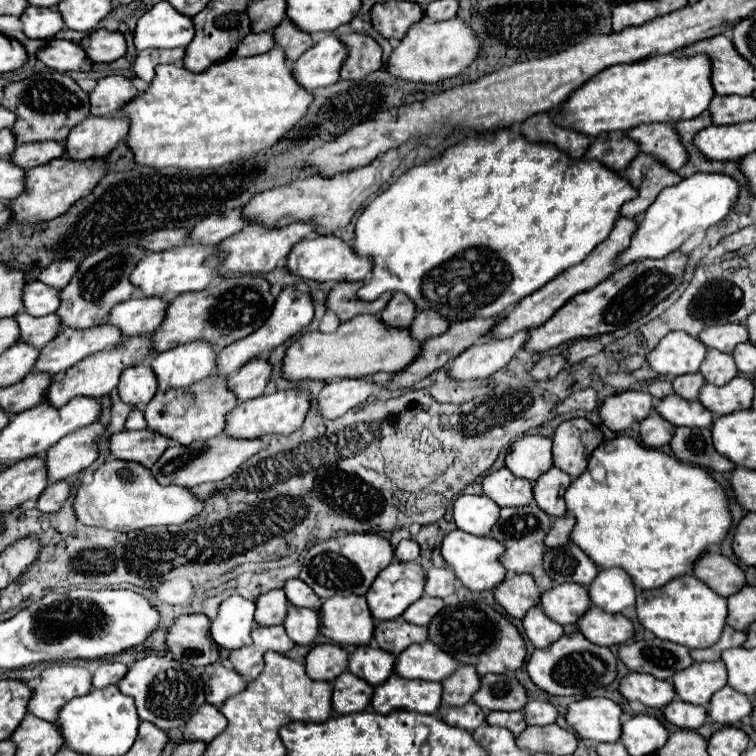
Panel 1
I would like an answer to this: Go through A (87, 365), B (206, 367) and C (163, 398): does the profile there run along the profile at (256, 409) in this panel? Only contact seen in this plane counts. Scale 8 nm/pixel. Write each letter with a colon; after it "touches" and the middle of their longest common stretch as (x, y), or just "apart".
A: apart
B: apart
C: touches (226, 415)

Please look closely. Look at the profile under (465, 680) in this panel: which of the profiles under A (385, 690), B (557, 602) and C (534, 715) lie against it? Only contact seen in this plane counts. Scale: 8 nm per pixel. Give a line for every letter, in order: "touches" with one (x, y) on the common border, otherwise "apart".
A: touches (442, 691)
B: apart
C: apart

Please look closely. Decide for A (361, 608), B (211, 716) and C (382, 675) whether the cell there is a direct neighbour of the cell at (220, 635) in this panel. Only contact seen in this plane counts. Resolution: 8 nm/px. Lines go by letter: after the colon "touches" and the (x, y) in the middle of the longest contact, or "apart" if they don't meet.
A: apart
B: apart
C: apart

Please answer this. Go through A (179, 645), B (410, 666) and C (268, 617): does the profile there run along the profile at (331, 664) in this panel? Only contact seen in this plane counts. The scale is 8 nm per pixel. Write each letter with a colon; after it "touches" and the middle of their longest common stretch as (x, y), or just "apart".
A: apart
B: apart
C: apart

